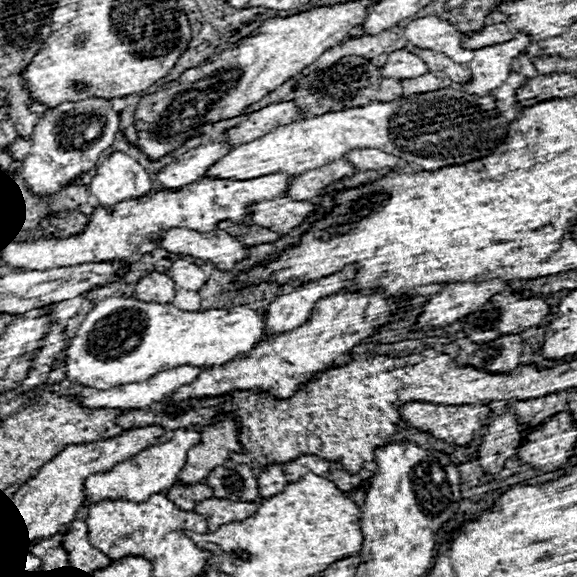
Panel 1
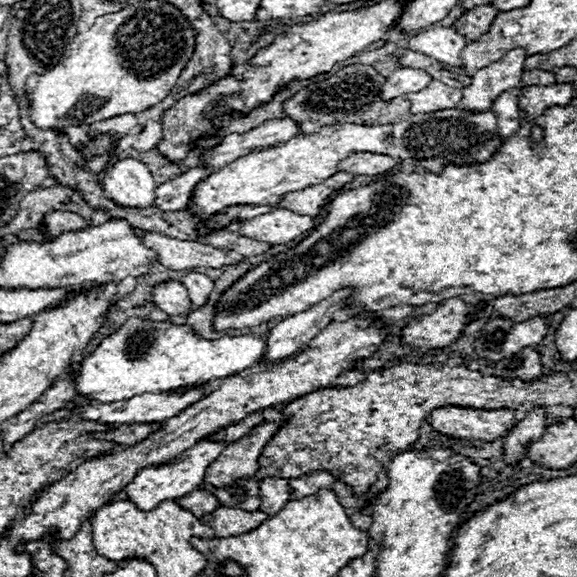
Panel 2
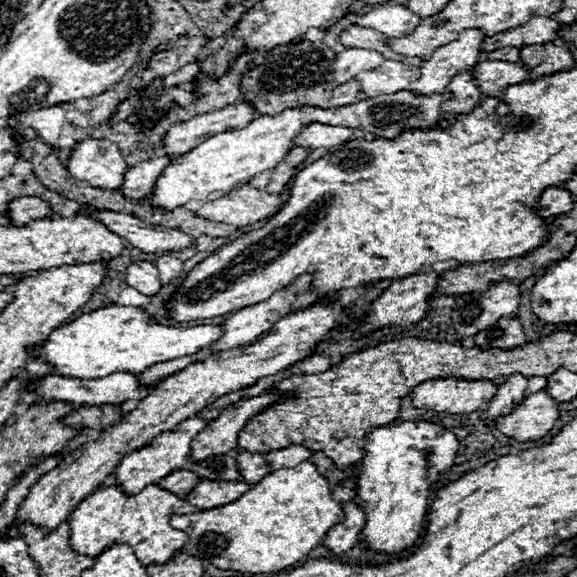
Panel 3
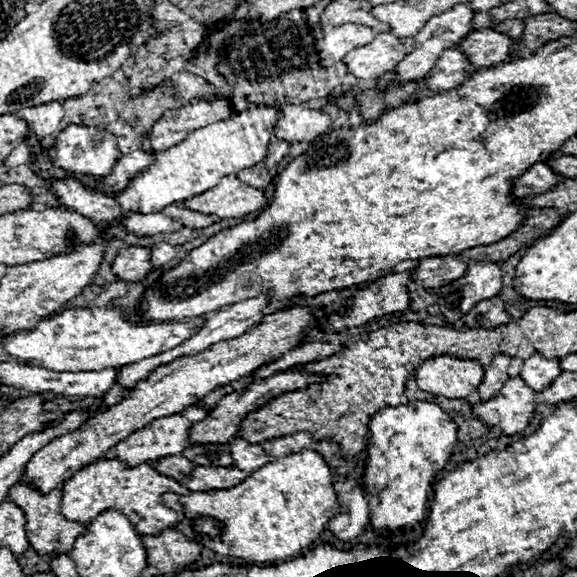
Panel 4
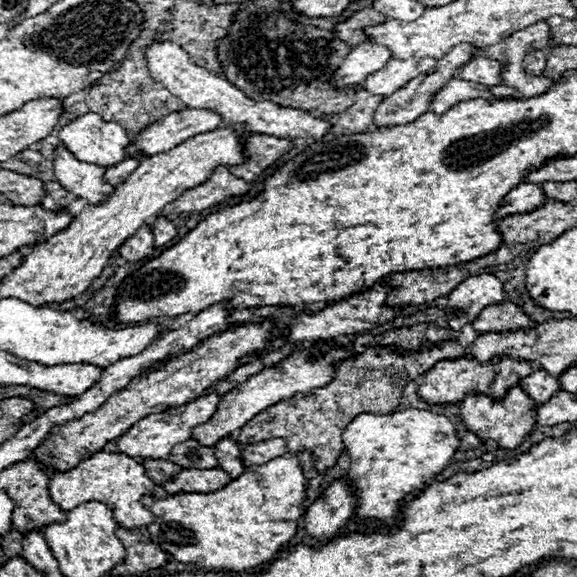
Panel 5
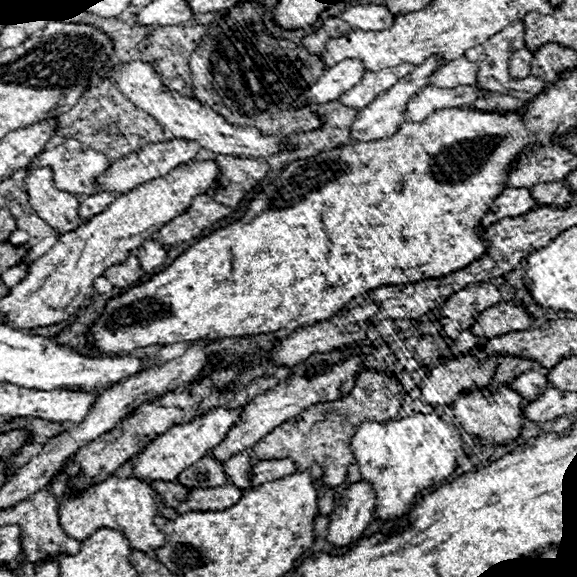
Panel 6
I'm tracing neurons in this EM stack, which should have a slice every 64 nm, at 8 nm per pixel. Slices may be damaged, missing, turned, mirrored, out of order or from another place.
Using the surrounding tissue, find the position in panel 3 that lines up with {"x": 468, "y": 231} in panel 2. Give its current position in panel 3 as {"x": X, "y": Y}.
{"x": 438, "y": 198}

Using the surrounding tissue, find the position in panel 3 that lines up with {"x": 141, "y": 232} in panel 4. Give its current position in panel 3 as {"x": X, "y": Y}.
{"x": 146, "y": 242}

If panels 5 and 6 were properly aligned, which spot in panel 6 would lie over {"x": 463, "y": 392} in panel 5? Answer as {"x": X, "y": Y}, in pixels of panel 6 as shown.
{"x": 461, "y": 398}

